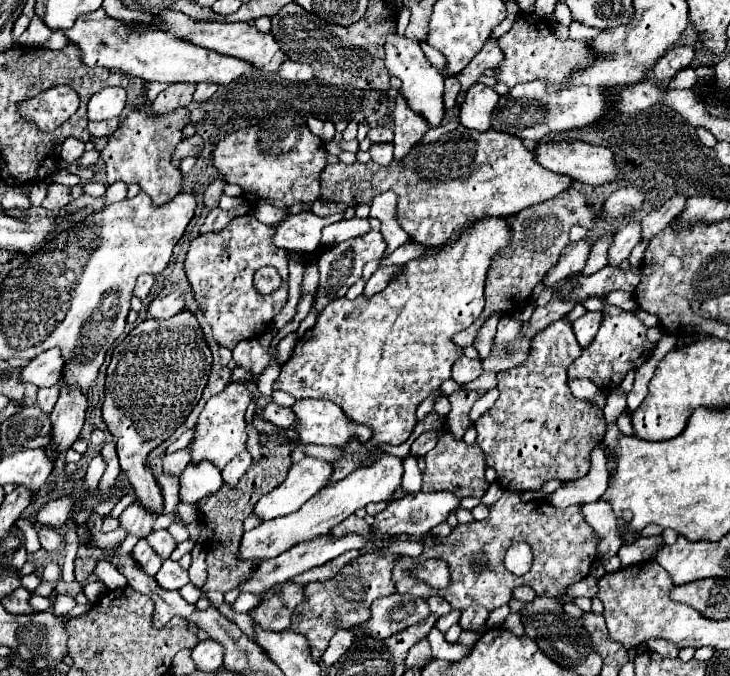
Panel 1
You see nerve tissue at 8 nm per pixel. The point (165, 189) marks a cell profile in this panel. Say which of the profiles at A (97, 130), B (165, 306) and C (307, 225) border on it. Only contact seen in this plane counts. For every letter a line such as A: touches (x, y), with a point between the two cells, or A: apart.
A: touches (114, 130)
B: apart
C: apart

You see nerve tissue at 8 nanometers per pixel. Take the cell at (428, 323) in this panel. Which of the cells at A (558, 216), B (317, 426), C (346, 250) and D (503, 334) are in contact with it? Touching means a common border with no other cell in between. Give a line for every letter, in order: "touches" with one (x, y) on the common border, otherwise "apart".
A: touches (484, 287)
B: touches (347, 416)
C: touches (329, 301)
D: apart

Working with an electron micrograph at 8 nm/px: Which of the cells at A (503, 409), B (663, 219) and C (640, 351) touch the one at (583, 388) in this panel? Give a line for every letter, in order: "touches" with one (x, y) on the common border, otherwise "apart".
A: touches (581, 398)
B: apart
C: touches (589, 380)

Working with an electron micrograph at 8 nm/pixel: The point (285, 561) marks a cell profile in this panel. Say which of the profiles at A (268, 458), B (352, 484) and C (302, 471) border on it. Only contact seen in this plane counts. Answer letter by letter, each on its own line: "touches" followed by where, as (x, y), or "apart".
A: touches (249, 575)
B: touches (293, 545)
C: apart

